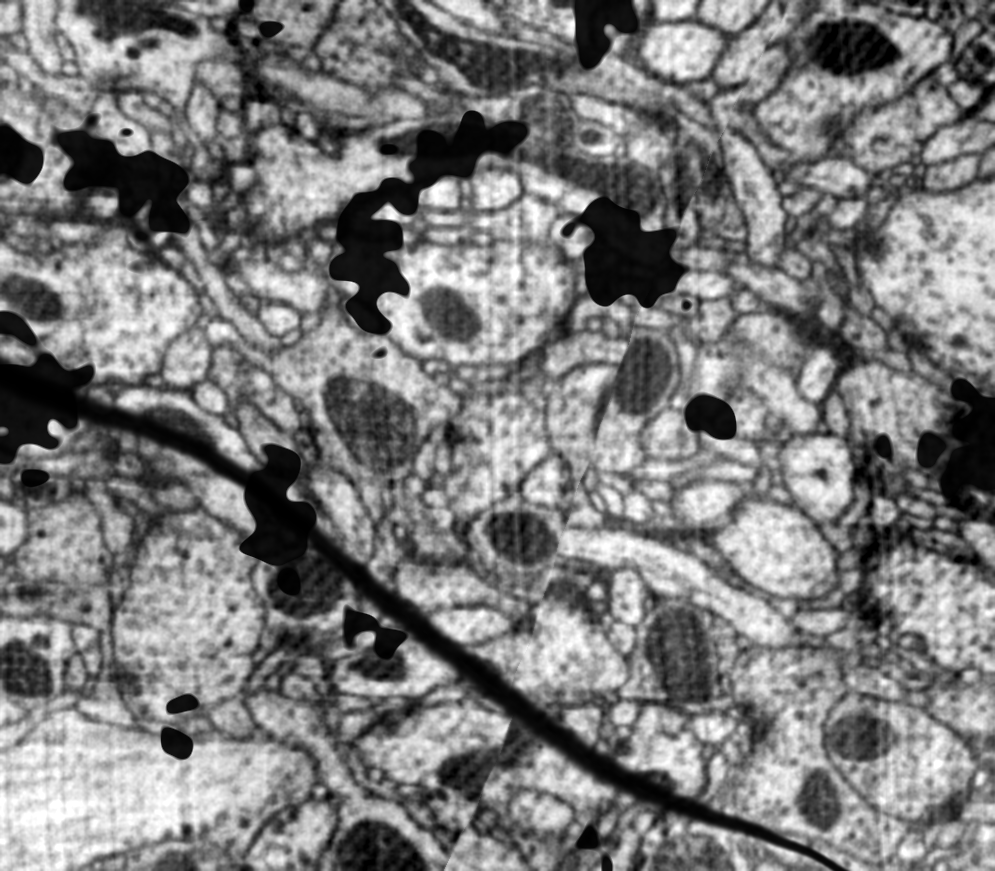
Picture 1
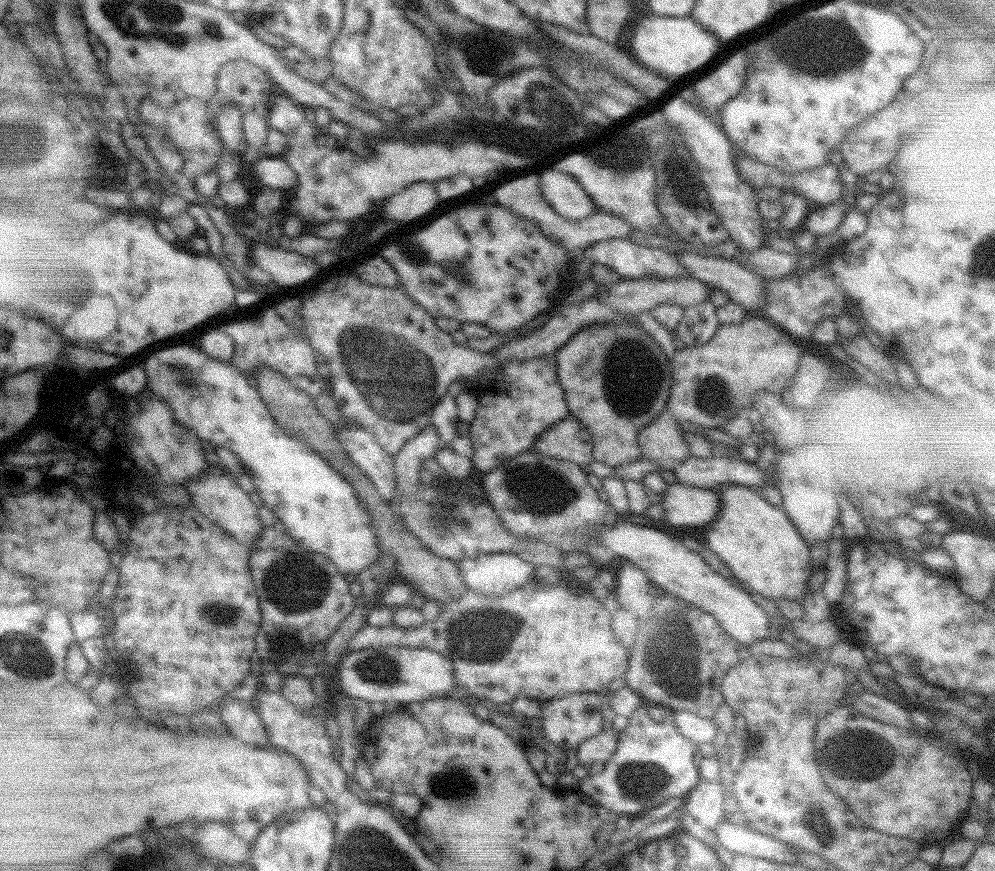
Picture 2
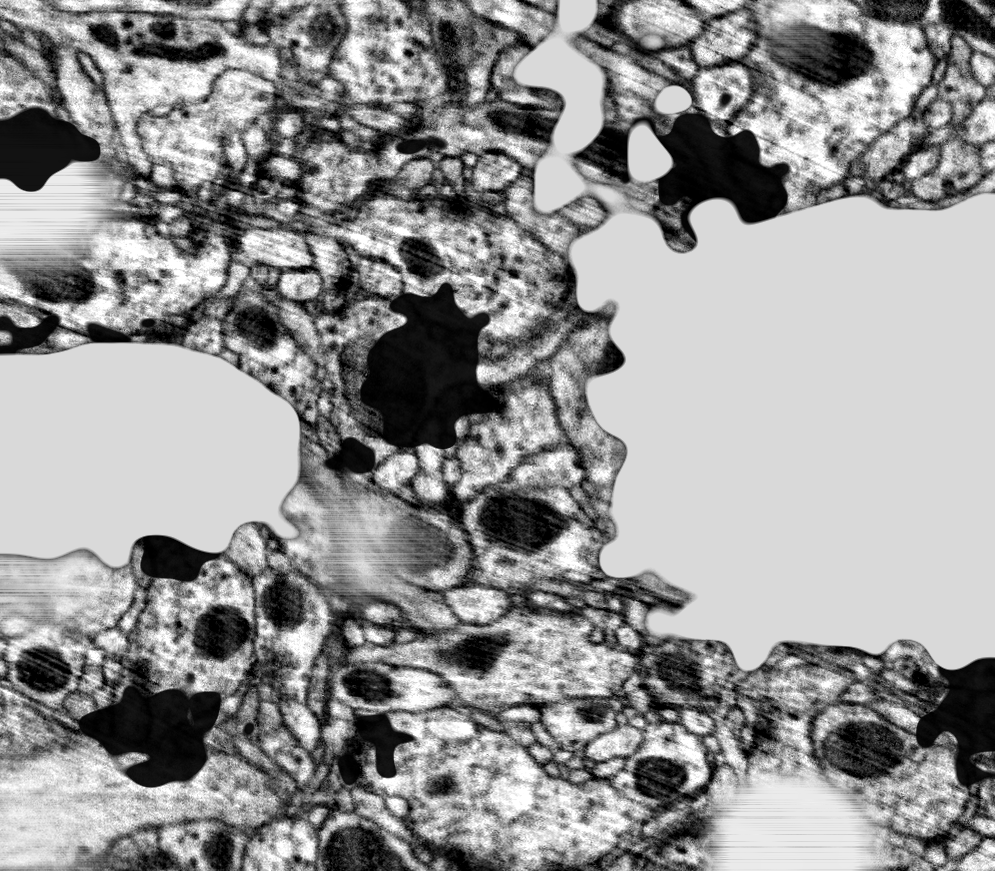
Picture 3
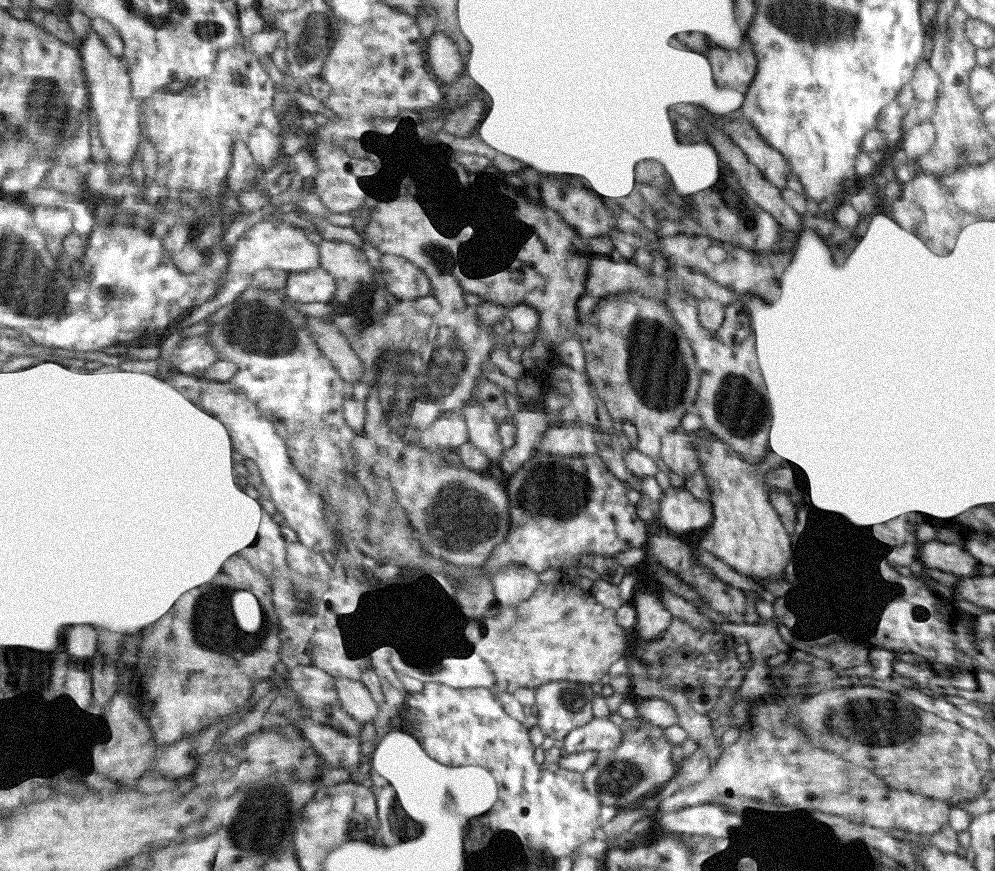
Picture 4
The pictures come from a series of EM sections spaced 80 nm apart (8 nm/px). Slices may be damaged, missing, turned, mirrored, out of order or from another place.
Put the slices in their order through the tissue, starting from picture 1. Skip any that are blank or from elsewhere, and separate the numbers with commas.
1, 2, 3, 4

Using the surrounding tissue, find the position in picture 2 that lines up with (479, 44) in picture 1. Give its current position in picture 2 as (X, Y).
(481, 33)

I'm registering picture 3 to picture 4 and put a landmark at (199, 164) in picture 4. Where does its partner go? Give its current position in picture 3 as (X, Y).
(194, 173)

